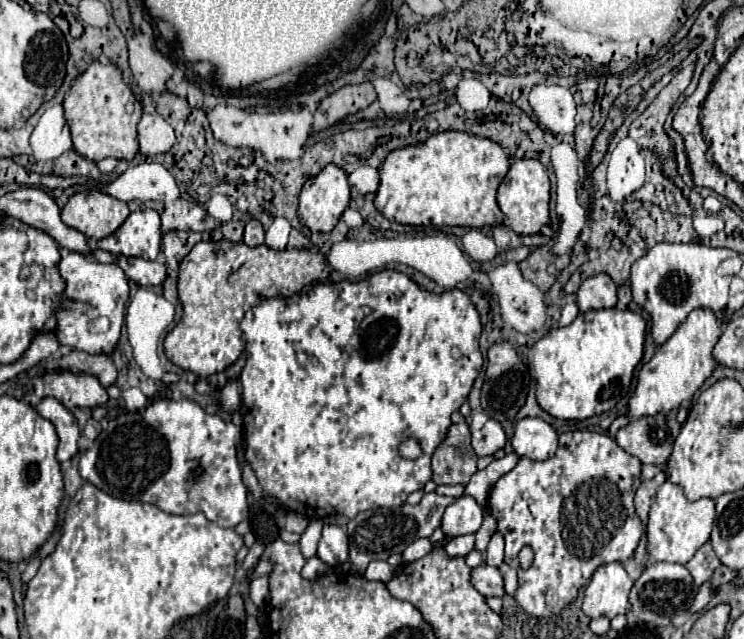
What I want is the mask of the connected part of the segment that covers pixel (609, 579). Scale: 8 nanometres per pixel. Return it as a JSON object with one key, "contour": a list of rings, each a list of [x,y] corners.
{"contour":[[[621,563],[601,565],[593,573],[585,589],[581,609],[589,619],[599,619],[599,617],[613,619],[619,613],[627,613],[629,611],[627,599],[631,587],[633,581],[629,579]]]}

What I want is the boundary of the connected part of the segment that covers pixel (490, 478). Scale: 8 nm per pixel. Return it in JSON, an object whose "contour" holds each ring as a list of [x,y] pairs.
{"contour":[[[511,453],[511,455],[505,455],[503,459],[493,461],[487,469],[478,470],[466,485],[464,495],[475,498],[481,507],[485,507],[489,493],[491,493],[493,485],[497,483],[497,479],[501,475],[509,473],[517,465],[517,461],[519,461],[519,457],[515,453]]]}

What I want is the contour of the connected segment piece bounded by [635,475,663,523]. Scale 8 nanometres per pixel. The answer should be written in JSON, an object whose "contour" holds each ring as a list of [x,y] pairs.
{"contour":[[[659,475],[655,479],[649,479],[649,481],[641,481],[641,485],[637,489],[635,507],[637,507],[637,515],[643,523],[647,523],[647,513],[649,513],[649,507],[655,499],[655,493],[657,493],[657,487],[661,485],[661,481],[663,481],[663,475]]]}

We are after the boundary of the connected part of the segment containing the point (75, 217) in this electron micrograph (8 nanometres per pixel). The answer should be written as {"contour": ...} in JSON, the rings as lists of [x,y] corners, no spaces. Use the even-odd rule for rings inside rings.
{"contour":[[[79,191],[79,193],[73,193],[69,197],[69,201],[65,203],[65,207],[61,209],[61,219],[65,225],[81,231],[87,239],[103,239],[107,235],[111,235],[129,215],[129,207],[125,201],[117,201],[115,197],[107,195],[107,193],[101,193],[101,191]]]}

